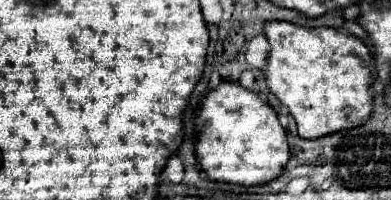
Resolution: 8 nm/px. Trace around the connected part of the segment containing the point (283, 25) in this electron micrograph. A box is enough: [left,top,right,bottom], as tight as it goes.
[265,22,373,138]

